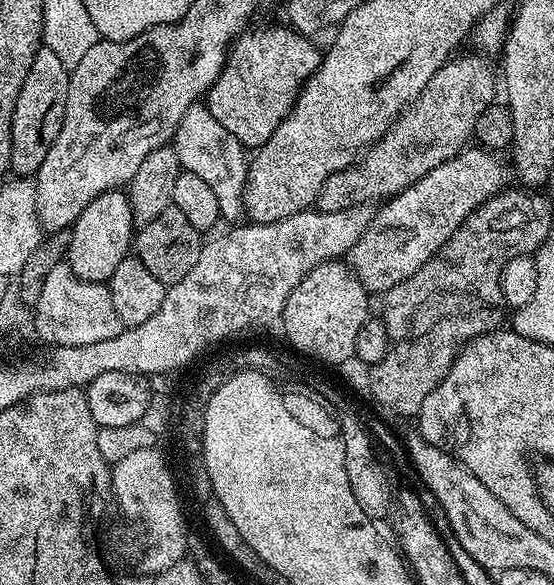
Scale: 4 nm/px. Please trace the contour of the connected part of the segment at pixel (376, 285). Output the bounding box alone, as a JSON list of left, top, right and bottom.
[348,147,512,295]

